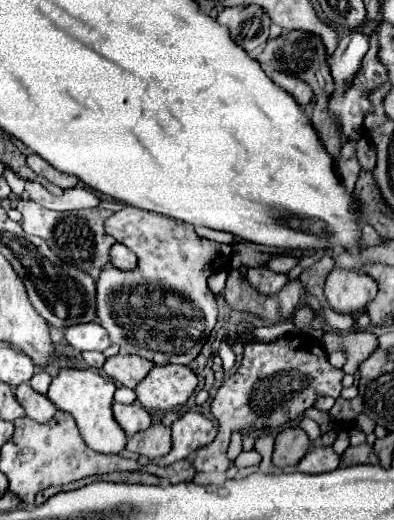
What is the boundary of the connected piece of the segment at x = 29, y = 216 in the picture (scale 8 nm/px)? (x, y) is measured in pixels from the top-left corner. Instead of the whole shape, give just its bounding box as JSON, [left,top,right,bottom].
[16,199,116,275]

